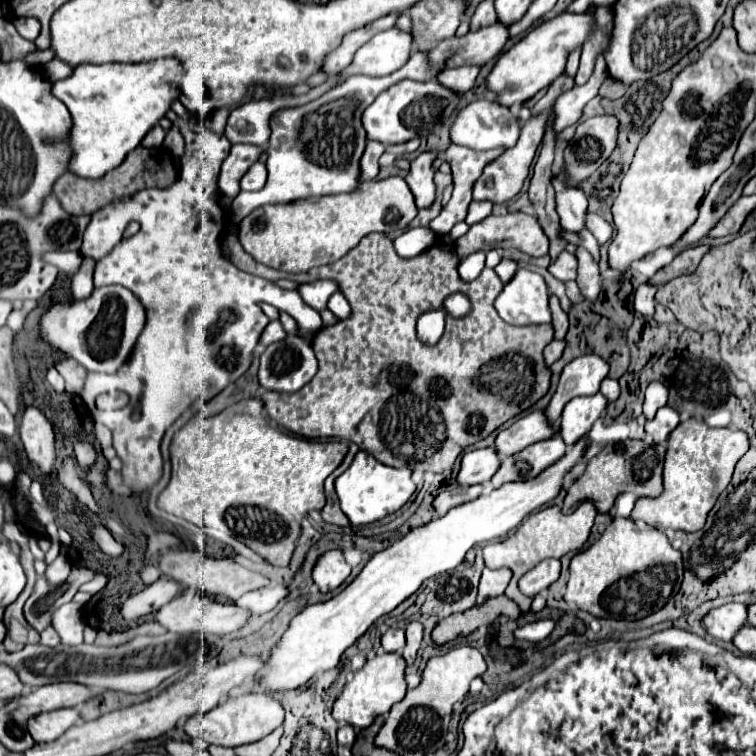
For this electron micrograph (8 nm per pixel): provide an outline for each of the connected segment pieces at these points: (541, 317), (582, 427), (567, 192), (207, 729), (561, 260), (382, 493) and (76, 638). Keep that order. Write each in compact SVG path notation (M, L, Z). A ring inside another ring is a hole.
M502 258L502 262L494 268L494 272L500 276L500 280L506 282L502 292L494 300L494 306L500 314L500 318L506 320L508 324L516 324L516 326L548 324L550 322L550 310L548 310L548 288L546 288L544 278L540 274L528 270L528 268L520 268L518 272L516 270L518 270L518 264L514 260L508 260L508 258Z
M602 394L578 396L578 398L570 400L570 404L566 404L564 412L562 412L562 424L560 424L562 440L568 446L572 446L580 438L584 438L590 432L592 424L600 418L606 404L608 402L606 402L606 398L602 398Z
M554 178L552 186L556 190L556 210L560 214L560 224L564 230L578 234L586 228L586 212L588 212L588 200L582 190L570 188L564 184L562 178Z
M250 692L250 694L242 694L242 696L230 696L228 700L218 704L208 714L192 716L182 726L182 730L190 738L202 738L208 744L236 748L236 746L242 746L242 744L250 744L250 742L262 740L272 730L276 730L282 724L282 720L284 720L284 708L282 708L282 704L272 694Z
M562 252L558 256L556 262L552 262L548 266L548 270L562 282L568 282L568 280L574 280L576 278L576 268L578 268L578 260L574 254L570 252Z
M358 452L350 468L336 478L336 494L340 500L342 512L348 516L352 524L370 524L384 518L386 514L400 510L416 490L410 474L412 472L408 468L402 468L402 470L392 468L382 462L376 462L366 452Z
M70 602L70 604L64 604L58 610L54 610L52 628L58 632L62 644L66 644L66 646L82 644L84 620L80 614L80 604Z

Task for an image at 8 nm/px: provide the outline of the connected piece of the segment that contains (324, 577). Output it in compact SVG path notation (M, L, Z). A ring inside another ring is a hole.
M328 550L324 552L312 570L312 578L316 582L316 586L320 588L320 592L332 592L334 588L338 588L350 574L350 566L344 560L344 552L342 550Z

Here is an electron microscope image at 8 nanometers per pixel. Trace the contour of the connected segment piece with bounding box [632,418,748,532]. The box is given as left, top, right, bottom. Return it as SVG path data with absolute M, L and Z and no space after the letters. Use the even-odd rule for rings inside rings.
M694 418L680 422L668 438L668 450L664 460L664 492L658 498L638 498L632 510L632 520L634 522L640 520L656 528L670 528L670 530L684 530L684 532L700 530L706 522L708 512L716 504L718 496L730 484L734 466L746 454L746 450L748 450L748 436L744 432L738 432L738 430L734 432L728 428L710 428L706 422L694 420Z

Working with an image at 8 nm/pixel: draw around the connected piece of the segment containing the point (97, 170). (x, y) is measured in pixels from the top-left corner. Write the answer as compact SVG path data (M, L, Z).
M158 58L136 64L82 64L72 76L58 80L52 86L72 112L74 126L70 130L70 146L74 156L68 170L82 178L102 178L134 150L146 132L170 110L170 104L180 96L180 82L186 68L178 58Z

